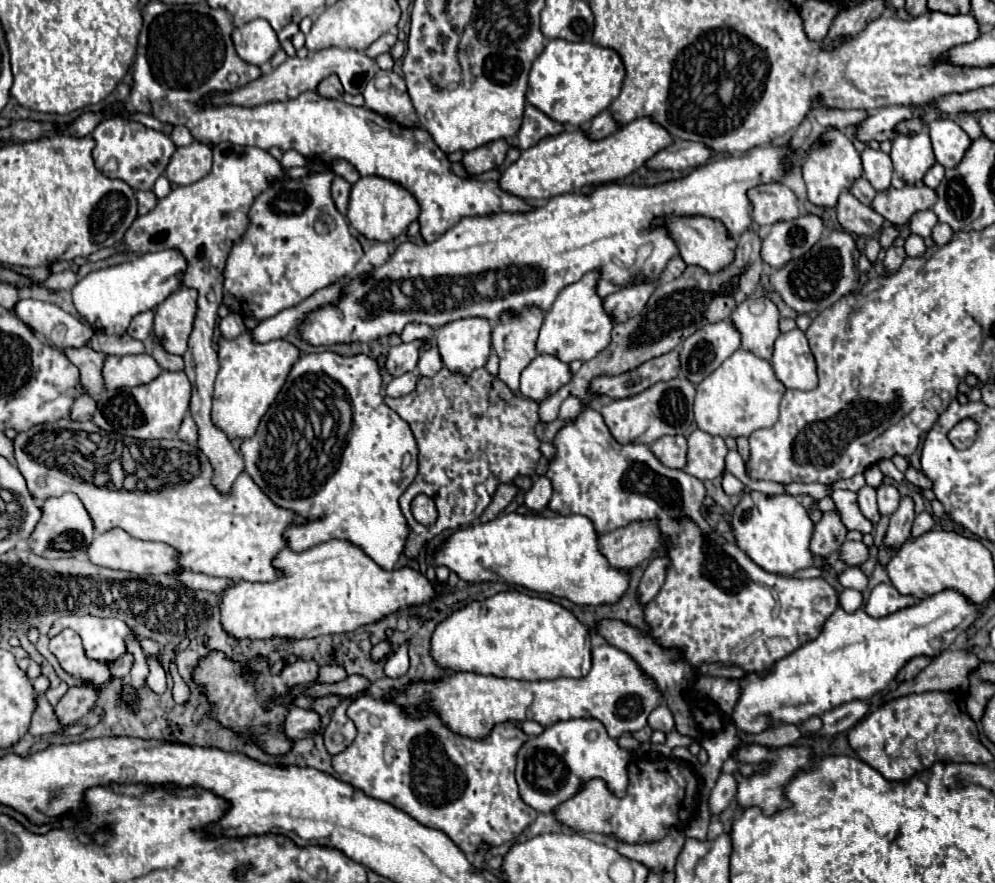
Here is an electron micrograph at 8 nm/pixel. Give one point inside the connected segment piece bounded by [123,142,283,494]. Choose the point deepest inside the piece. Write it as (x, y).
(202, 220)

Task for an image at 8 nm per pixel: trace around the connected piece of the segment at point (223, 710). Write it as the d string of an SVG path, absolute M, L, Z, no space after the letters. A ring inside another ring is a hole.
M213 652L209 658L199 662L195 680L201 688L201 692L205 692L209 696L209 700L213 702L211 716L215 716L223 726L227 726L231 730L261 734L261 738L255 742L261 744L265 752L269 752L273 756L281 756L281 754L289 752L289 748L291 748L291 740L281 732L281 724L285 720L285 714L289 712L285 708L287 698L281 698L281 696L285 694L287 688L291 688L295 684L309 684L309 682L317 680L319 668L315 662L295 662L295 664L287 664L279 676L271 676L267 662L261 658L255 660L251 664L251 668L259 672L257 680L251 680L251 676L241 676L239 664L225 660L225 656L221 652ZM265 706L271 706L271 710L265 710ZM267 724L273 724L275 736L267 734L267 728L265 728Z

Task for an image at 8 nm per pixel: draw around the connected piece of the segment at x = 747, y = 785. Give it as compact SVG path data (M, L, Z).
M743 746L739 748L739 754L737 754L737 760L739 762L753 762L753 764L759 764L763 760L769 760L773 762L773 766L763 772L763 774L755 774L751 778L743 778L739 774L737 776L737 782L739 782L739 788L737 788L737 800L743 808L749 808L749 806L759 806L763 808L765 814L773 814L775 810L781 810L781 808L787 808L789 802L785 800L783 796L783 788L787 786L787 782L797 774L797 770L805 768L809 764L809 748L777 748L775 752L771 752L769 748L763 748L763 746Z

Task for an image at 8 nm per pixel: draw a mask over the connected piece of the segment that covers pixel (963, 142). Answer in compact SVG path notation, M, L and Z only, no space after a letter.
M951 118L931 120L929 136L933 142L935 158L943 168L955 168L967 154L967 148L971 146L971 138Z

